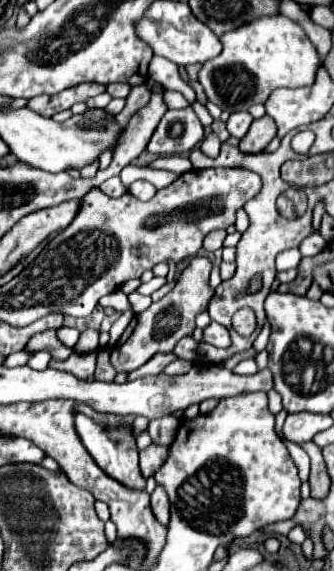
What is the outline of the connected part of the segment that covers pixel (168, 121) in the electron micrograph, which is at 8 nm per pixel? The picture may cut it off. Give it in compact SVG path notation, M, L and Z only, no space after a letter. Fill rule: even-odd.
M192 107L166 111L160 125L156 127L148 151L154 155L174 155L194 149L204 139L202 123L198 121Z

